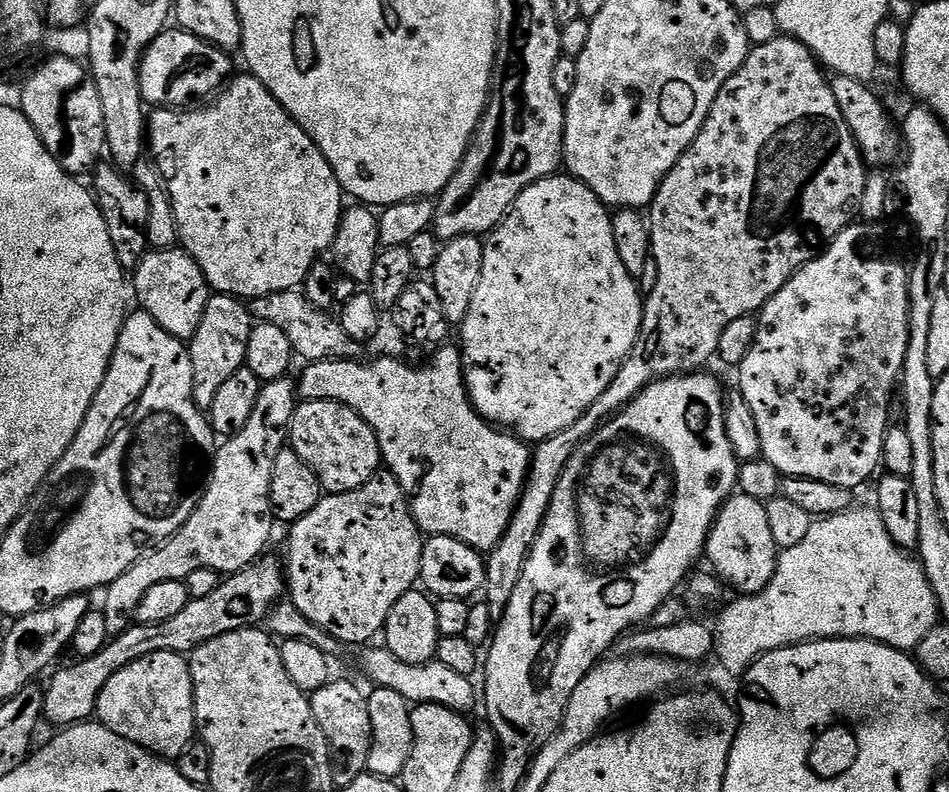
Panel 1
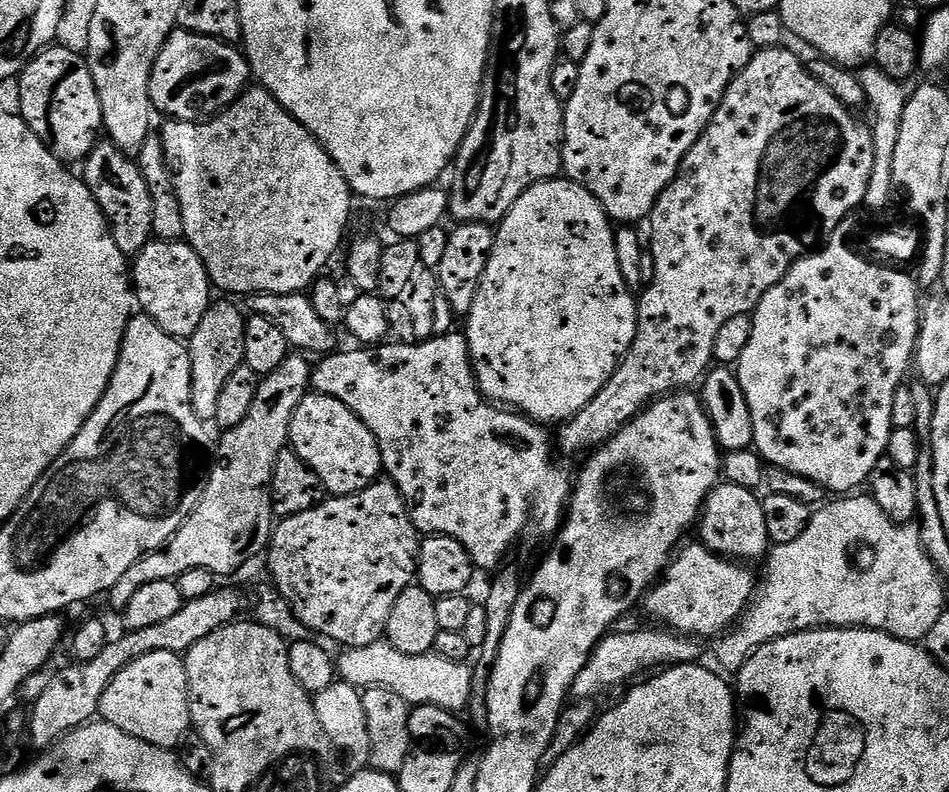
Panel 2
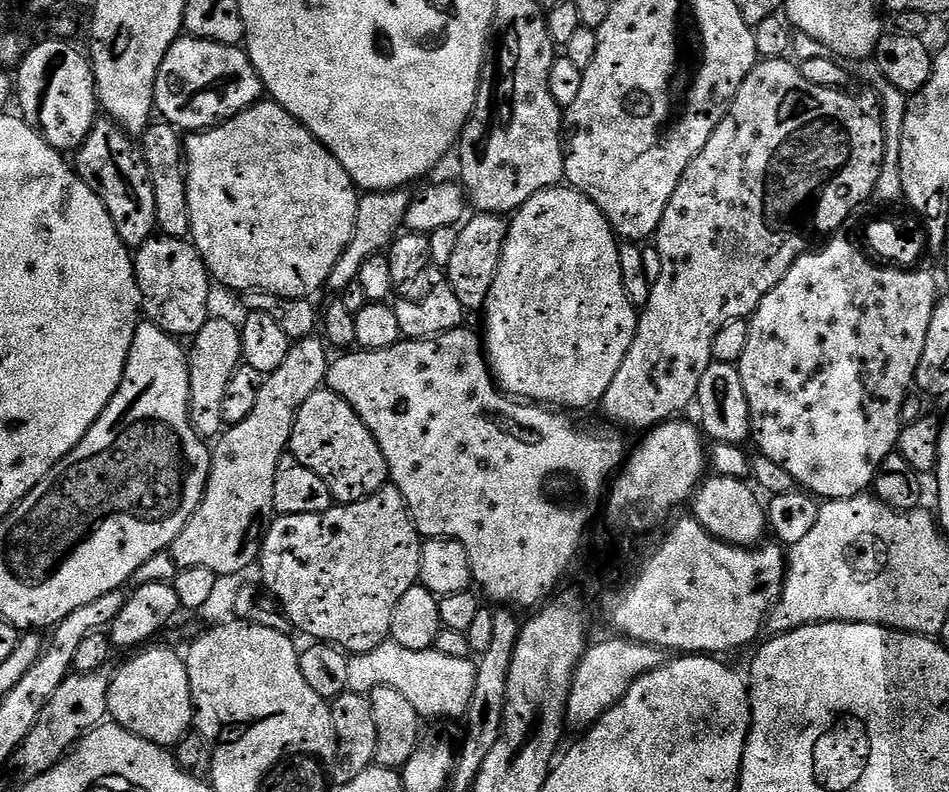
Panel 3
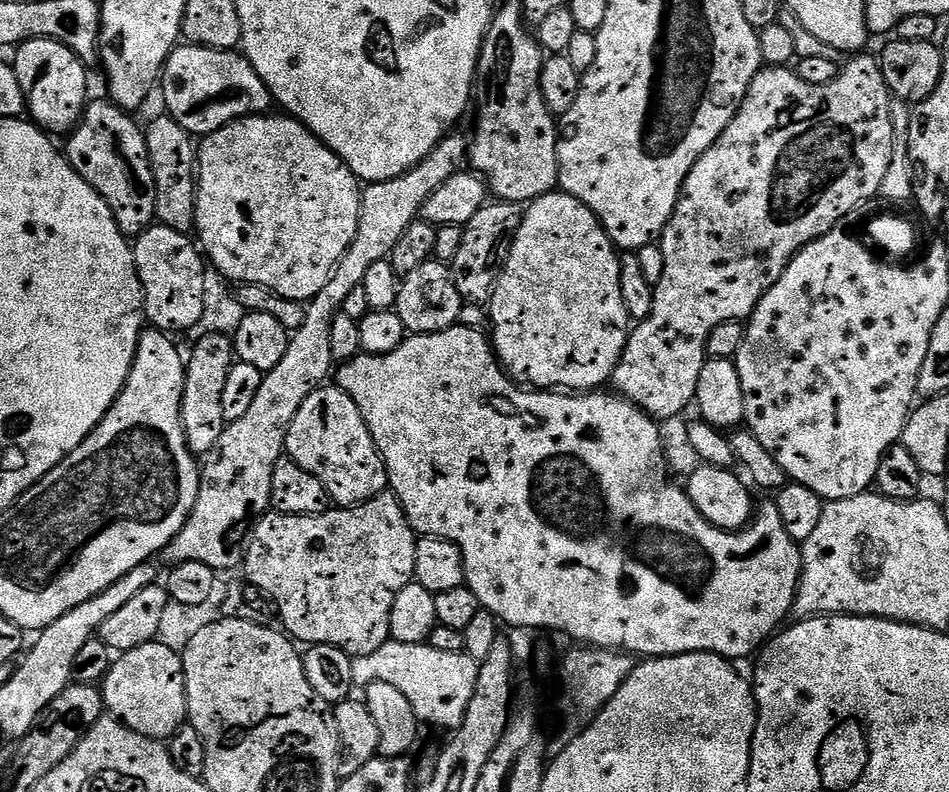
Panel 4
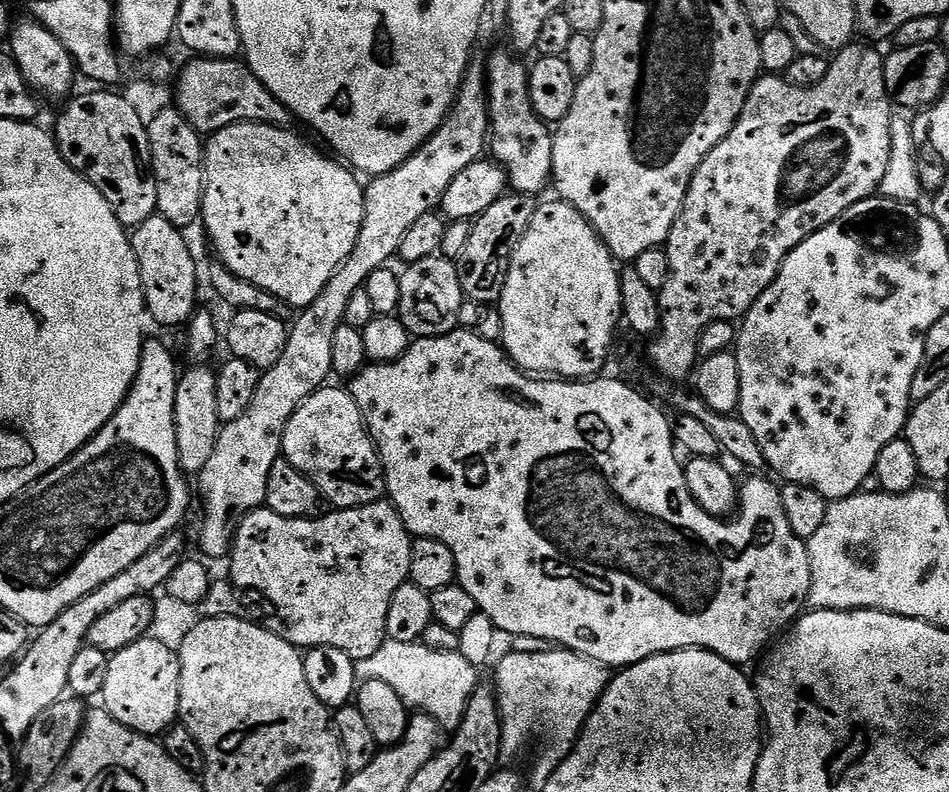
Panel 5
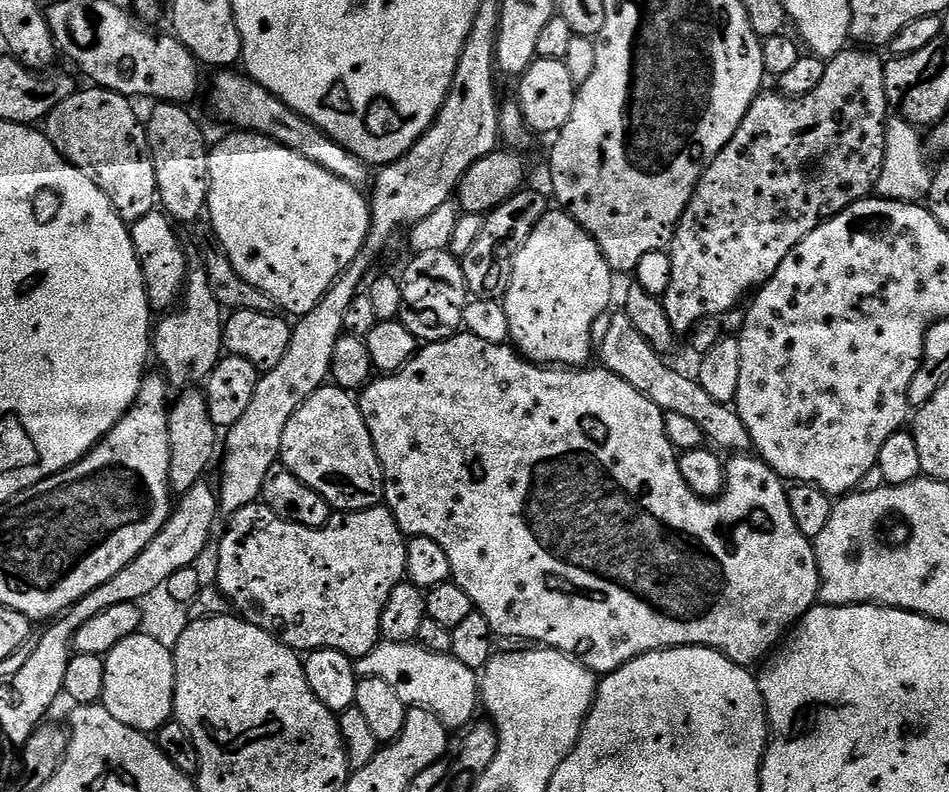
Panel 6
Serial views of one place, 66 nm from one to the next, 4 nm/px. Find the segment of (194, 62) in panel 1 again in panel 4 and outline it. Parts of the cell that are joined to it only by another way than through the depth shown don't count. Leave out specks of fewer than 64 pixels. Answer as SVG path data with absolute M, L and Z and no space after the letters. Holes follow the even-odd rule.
M181 43L168 55L168 61L164 63L164 70L158 81L158 92L164 95L163 111L178 122L194 138L209 136L211 132L222 130L235 120L241 120L244 116L258 116L269 111L274 101L272 92L262 82L258 70L246 59L243 51L230 48L207 48L201 44Z

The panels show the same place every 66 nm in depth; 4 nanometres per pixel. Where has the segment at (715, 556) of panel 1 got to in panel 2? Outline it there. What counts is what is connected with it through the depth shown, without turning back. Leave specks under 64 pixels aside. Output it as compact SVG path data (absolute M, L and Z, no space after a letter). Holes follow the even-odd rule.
M721 482L704 501L704 510L698 521L699 539L712 552L736 562L752 562L767 557L770 541L766 530L766 514L762 514L761 497L750 488Z

